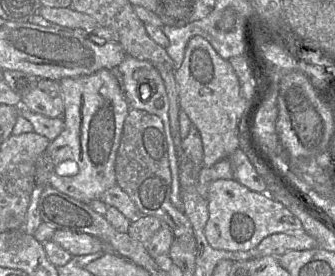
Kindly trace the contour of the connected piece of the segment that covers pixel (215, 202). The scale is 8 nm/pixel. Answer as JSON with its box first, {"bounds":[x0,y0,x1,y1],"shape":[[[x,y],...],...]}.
{"bounds":[205,179,304,251],"shape":[[[218,179],[208,187],[208,220],[205,236],[211,247],[227,251],[248,251],[255,248],[265,237],[275,233],[287,233],[304,230],[300,220],[283,204],[267,194],[254,192],[234,179]]]}

